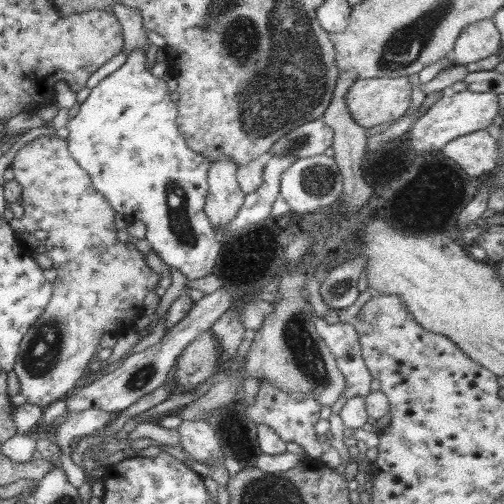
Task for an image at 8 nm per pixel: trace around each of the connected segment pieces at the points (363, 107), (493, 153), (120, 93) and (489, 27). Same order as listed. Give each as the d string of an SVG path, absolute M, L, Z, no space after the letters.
M408 77L358 78L346 92L346 105L352 118L362 127L369 129L403 116L410 108L411 94L412 85Z
M486 129L454 138L442 150L446 157L457 162L470 176L492 173L500 158L498 143Z
M134 50L134 52L130 52L126 58L126 62L124 62L120 68L101 80L96 87L92 88L86 100L75 108L67 124L64 124L69 130L67 137L68 150L70 151L70 155L78 161L78 164L88 172L94 189L105 196L116 213L134 216L136 220L145 223L147 229L145 239L150 243L150 246L152 246L152 252L159 255L162 261L171 268L178 268L187 279L200 279L213 273L218 254L221 254L222 250L222 246L219 242L220 238L218 238L214 232L207 214L204 213L209 187L208 167L210 166L210 161L201 154L194 152L194 150L190 150L188 144L186 144L186 140L182 138L182 134L180 134L178 125L176 124L177 102L172 101L172 94L166 81L152 75L152 71L146 68L146 59L144 50Z
M493 19L476 21L458 35L452 52L453 61L456 65L478 62L497 54L500 46L500 31Z

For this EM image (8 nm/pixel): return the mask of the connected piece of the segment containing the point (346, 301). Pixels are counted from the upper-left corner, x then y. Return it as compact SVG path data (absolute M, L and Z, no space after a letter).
M356 257L342 266L333 268L320 285L320 296L327 306L343 309L358 298L358 282L364 271L363 257Z

